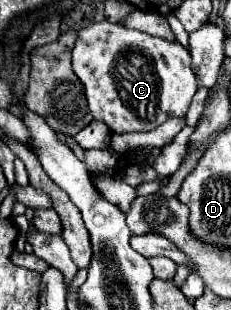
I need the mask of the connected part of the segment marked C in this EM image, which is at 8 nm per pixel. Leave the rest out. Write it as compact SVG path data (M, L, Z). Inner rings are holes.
M110 21L90 23L78 31L76 45L72 49L72 71L78 75L86 89L88 109L94 119L104 121L112 133L132 133L132 131L152 131L162 125L166 119L184 117L190 101L198 89L192 59L180 43L168 43L164 39L152 37L148 33L128 29Z

